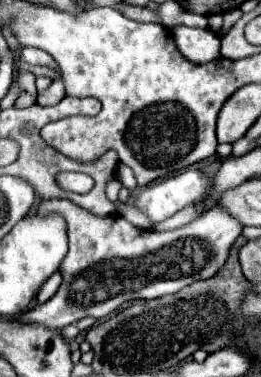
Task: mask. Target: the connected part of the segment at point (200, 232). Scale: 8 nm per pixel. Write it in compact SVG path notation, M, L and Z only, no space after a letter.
M64 198L44 200L38 212L56 212L68 222L68 254L60 264L62 286L52 300L18 316L24 324L44 324L46 328L64 328L86 316L102 320L128 300L152 300L176 294L192 282L212 278L224 266L232 244L244 228L220 206L170 232L140 230L118 214L98 218Z

